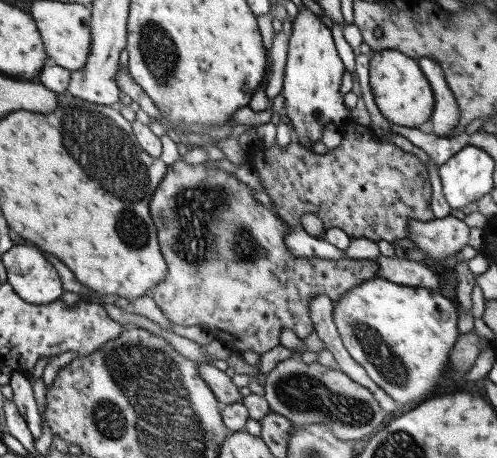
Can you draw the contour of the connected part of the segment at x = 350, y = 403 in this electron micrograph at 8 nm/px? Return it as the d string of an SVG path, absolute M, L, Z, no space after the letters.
M298 357L280 361L268 375L264 385L264 399L272 413L286 417L294 429L324 425L324 429L340 441L358 441L362 437L374 435L386 423L386 413L378 407L372 395L350 381L344 373L318 365L316 361L304 365Z

